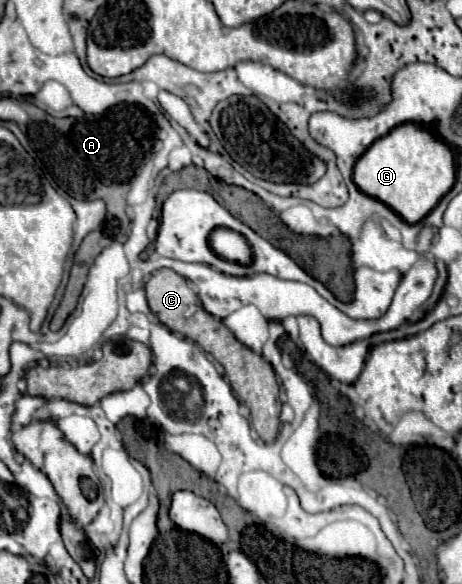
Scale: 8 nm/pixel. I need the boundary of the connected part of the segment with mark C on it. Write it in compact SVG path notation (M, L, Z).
M172 269L156 271L146 281L144 289L146 289L150 311L160 319L162 325L166 325L168 329L184 335L186 339L192 339L192 341L200 343L202 349L206 353L210 353L224 367L226 379L232 385L232 391L252 411L250 415L252 415L254 431L258 433L258 437L264 443L272 443L276 439L276 435L278 435L278 429L280 429L278 415L280 415L282 403L278 399L280 387L278 387L278 381L276 381L276 375L274 375L274 369L270 367L270 363L266 363L260 355L256 355L254 351L244 347L230 333L230 329L226 329L226 325L220 319L216 319L210 313L206 313L202 309L202 303L196 297L196 293L186 283L186 279L180 277L178 273L174 273Z

